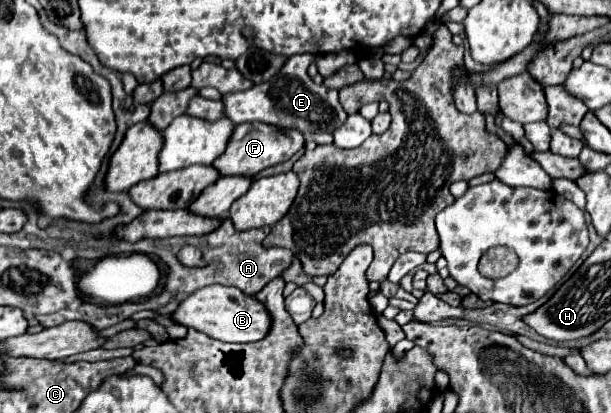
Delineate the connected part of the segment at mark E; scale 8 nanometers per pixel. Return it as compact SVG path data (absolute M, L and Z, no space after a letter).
M295 55L285 61L279 75L271 81L265 81L261 85L253 85L251 89L243 93L225 93L221 97L223 101L223 113L227 119L231 119L235 125L249 123L249 121L261 121L275 127L285 129L299 129L305 133L319 133L319 131L335 131L345 119L347 113L339 103L337 91L329 91L323 85L315 85L309 75L305 75L309 63L315 59L315 55Z

